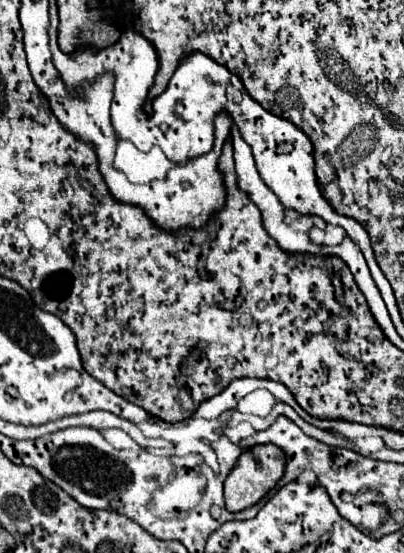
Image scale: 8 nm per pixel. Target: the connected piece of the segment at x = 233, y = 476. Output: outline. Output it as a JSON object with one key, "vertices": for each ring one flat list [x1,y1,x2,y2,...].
{"vertices":[[264,444,264,446,254,446,252,450,244,450,242,456,238,458,234,470,230,472,230,476,224,482,226,510,240,512,244,508,254,506,260,498,264,498,278,484,284,470,286,470,286,456,274,444]]}

